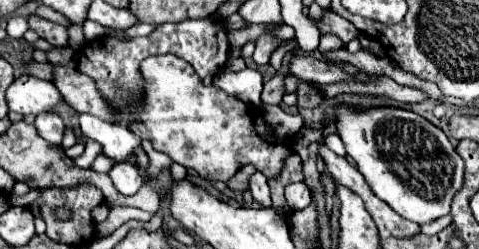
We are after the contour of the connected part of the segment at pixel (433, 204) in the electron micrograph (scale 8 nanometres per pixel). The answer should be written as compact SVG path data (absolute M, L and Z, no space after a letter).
M339 103L335 105L335 117L347 155L353 157L381 201L417 225L449 213L451 199L463 183L463 159L439 127L401 107L353 107Z

